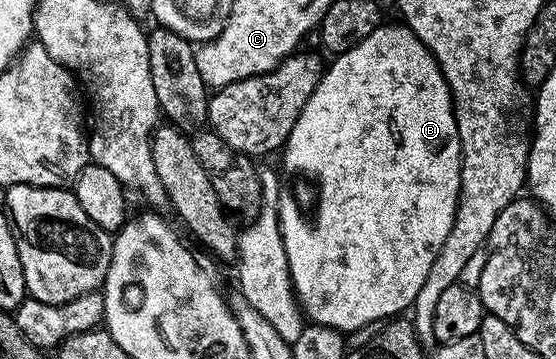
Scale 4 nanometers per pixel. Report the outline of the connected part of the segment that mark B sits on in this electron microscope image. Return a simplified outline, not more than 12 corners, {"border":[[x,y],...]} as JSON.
{"border":[[383,24],[328,63],[283,147],[297,303],[412,307],[455,220],[435,56]]}

